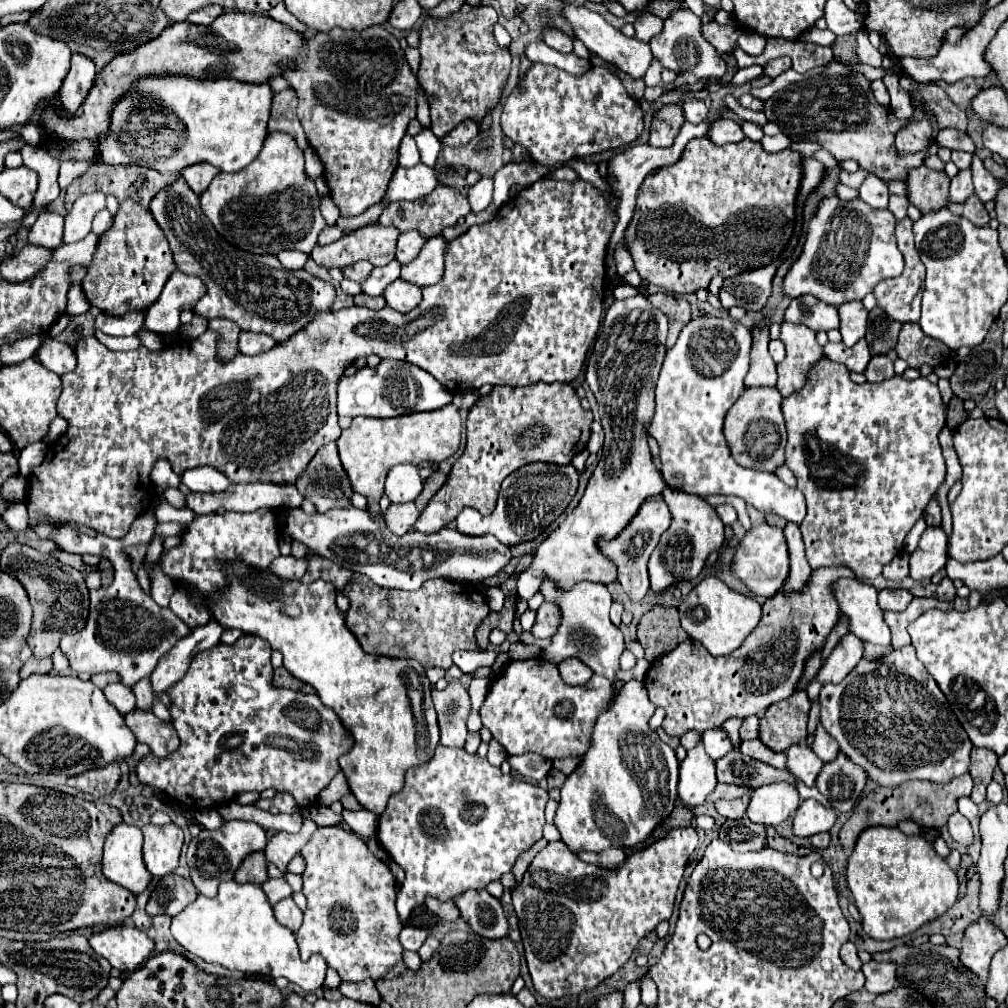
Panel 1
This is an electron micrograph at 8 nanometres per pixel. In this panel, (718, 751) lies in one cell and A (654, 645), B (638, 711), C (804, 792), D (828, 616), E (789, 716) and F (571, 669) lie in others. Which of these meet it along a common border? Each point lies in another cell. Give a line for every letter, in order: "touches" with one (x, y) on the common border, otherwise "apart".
A: apart
B: apart
C: apart
D: touches (710, 728)
E: apart
F: apart

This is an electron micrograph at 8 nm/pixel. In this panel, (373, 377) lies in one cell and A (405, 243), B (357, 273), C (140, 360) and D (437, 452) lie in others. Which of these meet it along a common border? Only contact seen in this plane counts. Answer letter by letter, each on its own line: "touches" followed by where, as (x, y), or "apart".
A: apart
B: apart
C: touches (423, 370)
D: touches (402, 414)

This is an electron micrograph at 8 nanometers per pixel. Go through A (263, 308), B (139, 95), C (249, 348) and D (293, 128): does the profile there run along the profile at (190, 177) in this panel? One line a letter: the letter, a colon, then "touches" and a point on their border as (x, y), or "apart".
A: touches (188, 185)
B: touches (202, 162)
C: apart
D: apart

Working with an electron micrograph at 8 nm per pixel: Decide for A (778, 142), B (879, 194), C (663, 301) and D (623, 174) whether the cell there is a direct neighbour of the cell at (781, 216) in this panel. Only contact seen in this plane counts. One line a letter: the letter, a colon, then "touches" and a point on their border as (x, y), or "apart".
A: touches (772, 151)
B: apart
C: touches (672, 292)
D: touches (652, 173)

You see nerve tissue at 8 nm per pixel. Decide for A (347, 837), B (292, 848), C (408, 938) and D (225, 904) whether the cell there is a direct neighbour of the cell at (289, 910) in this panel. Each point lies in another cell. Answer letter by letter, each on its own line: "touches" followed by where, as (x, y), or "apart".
A: touches (301, 923)
B: apart
C: apart
D: touches (280, 922)

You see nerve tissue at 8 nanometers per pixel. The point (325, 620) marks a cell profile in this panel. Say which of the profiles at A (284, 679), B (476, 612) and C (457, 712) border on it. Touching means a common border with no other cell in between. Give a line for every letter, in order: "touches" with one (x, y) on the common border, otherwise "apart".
A: touches (299, 679)
B: touches (378, 654)
C: touches (436, 715)

